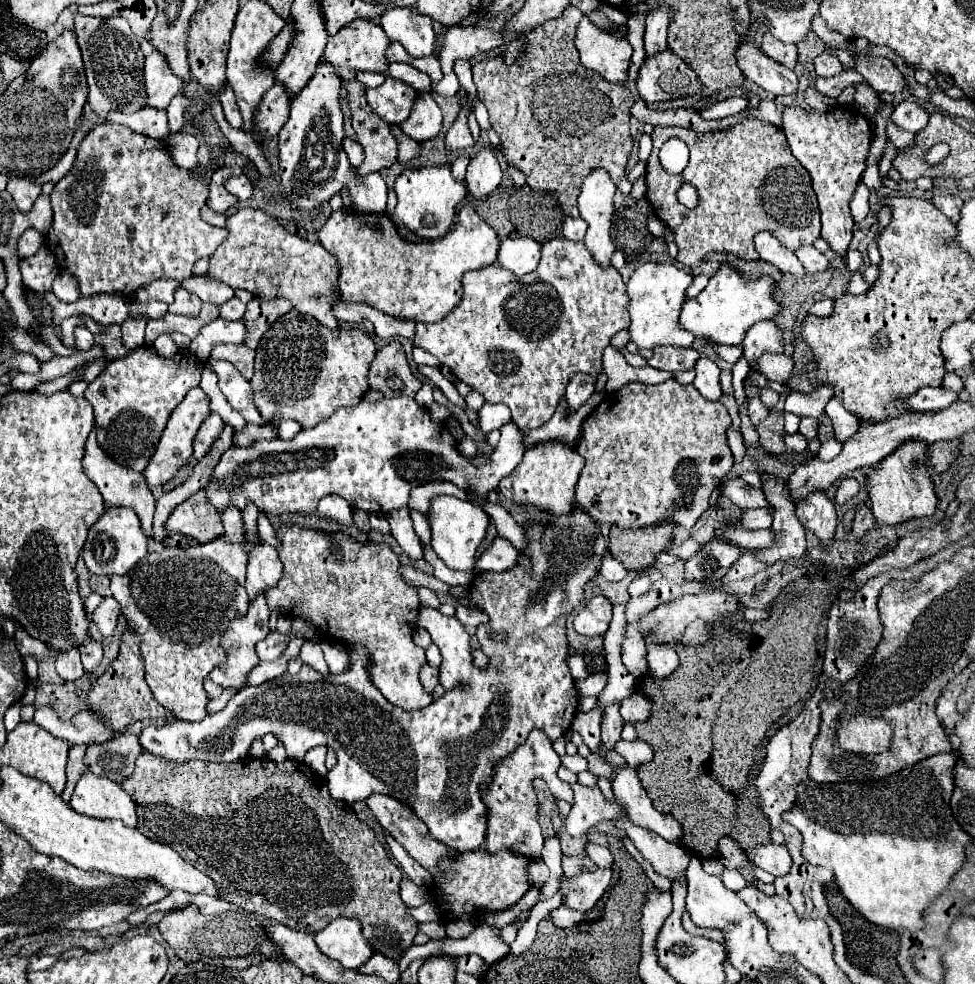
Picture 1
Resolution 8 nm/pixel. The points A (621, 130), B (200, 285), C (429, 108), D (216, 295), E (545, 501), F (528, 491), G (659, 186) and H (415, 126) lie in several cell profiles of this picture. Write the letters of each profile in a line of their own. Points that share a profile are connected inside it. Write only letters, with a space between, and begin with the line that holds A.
A
B D
C H
E F
G

